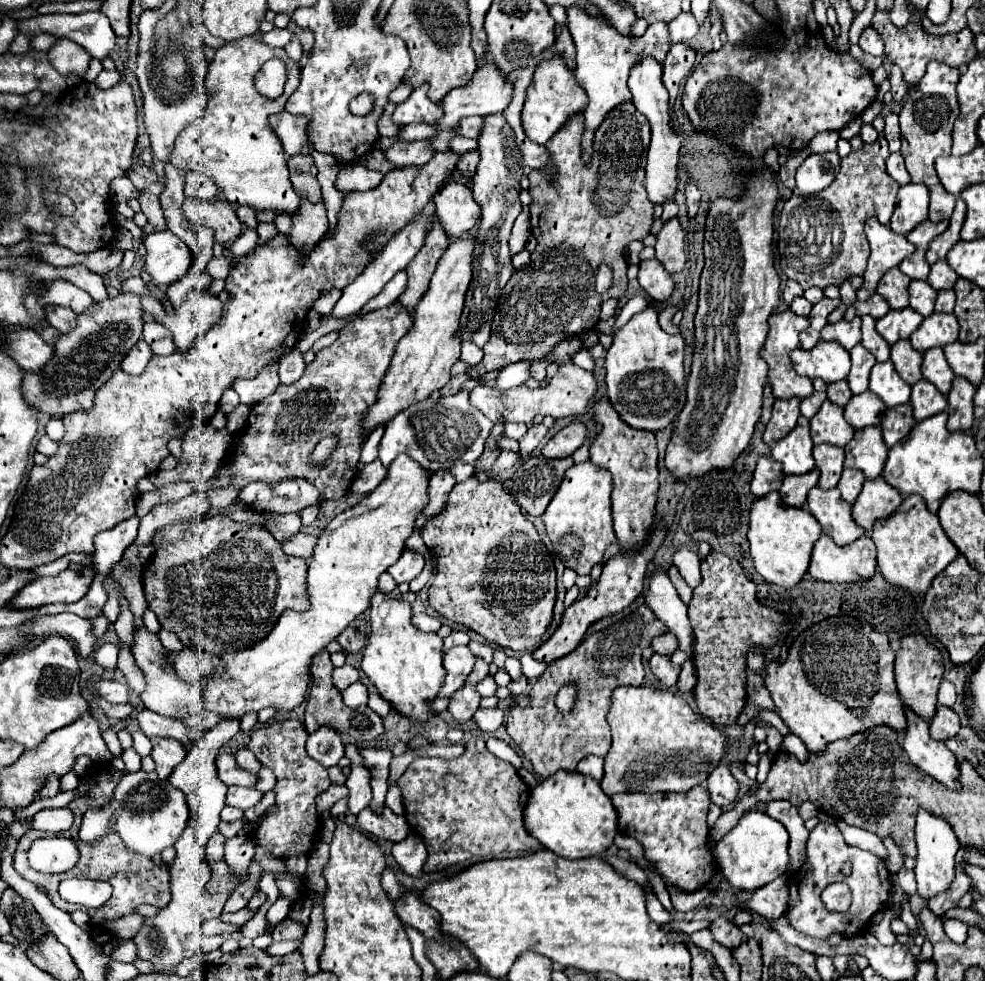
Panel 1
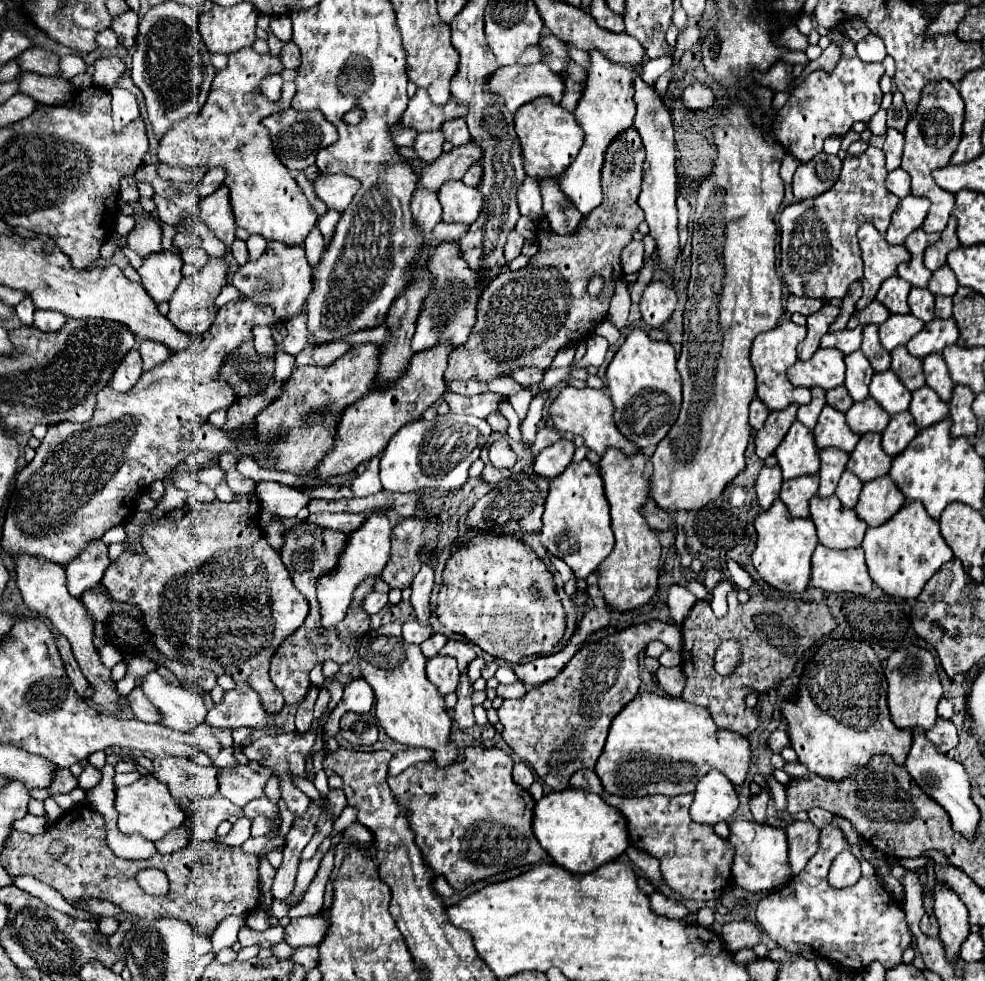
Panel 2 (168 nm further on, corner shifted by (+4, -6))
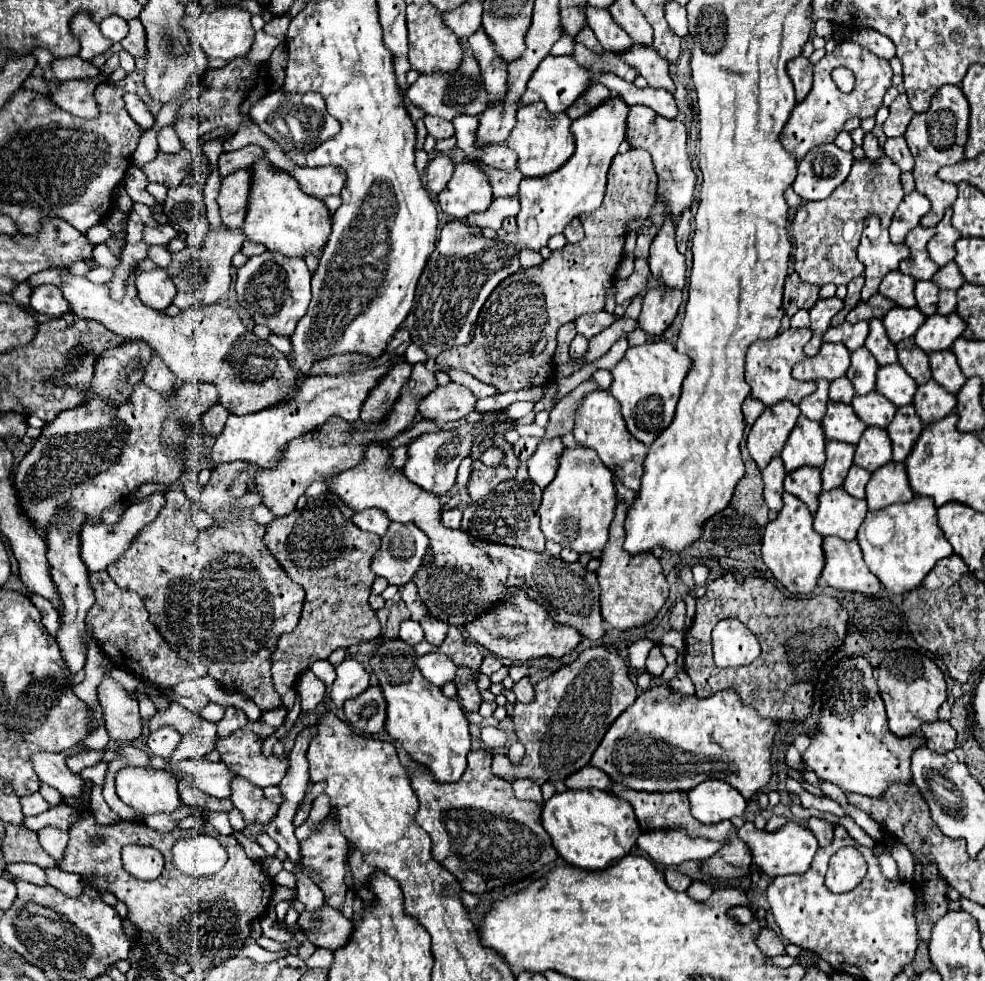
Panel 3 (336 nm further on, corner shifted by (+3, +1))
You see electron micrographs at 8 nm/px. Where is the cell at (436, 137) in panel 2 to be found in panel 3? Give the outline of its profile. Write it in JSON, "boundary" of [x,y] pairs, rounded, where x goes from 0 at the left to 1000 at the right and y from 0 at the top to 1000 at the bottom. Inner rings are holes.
{"boundary":[[[431,118],[431,128],[434,135],[442,141],[442,143],[450,143],[450,141],[458,141],[462,137],[462,130],[458,124],[448,122],[444,118]]]}

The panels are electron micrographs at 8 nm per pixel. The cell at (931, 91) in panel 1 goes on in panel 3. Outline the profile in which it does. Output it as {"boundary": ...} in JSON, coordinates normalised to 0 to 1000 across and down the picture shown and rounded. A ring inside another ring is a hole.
{"boundary":[[[961,86],[951,92],[951,96],[945,102],[943,112],[939,116],[929,116],[921,128],[919,143],[929,161],[929,171],[927,171],[929,190],[931,190],[931,196],[935,196],[937,200],[945,204],[943,218],[935,222],[935,230],[939,232],[951,230],[959,214],[965,212],[965,208],[972,202],[972,190],[953,183],[951,173],[959,167],[970,167],[978,163],[978,151],[982,145],[982,126],[984,126],[984,106],[974,88]]]}

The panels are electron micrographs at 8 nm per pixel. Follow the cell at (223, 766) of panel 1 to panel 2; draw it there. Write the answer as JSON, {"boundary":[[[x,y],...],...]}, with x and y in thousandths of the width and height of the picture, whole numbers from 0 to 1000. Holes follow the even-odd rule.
{"boundary":[[[252,780],[240,782],[240,786],[223,786],[223,810],[234,814],[238,821],[248,823],[254,814],[262,814],[268,810],[268,798],[274,794],[276,784],[266,782],[264,786],[256,786]]]}

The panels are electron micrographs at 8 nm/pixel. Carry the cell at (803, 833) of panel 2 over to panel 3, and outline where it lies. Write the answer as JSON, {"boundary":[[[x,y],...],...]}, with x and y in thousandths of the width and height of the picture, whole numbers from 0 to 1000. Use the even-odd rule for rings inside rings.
{"boundary":[[[821,834],[817,838],[817,842],[827,850],[831,862],[840,862],[846,854],[846,840],[838,838],[838,836],[831,836],[831,834]]]}

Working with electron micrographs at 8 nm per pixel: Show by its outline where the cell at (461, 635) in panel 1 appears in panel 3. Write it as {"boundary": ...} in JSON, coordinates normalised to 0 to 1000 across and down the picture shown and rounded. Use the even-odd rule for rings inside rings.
{"boundary":[[[456,638],[456,644],[450,652],[450,656],[446,659],[446,663],[456,669],[464,679],[472,679],[478,683],[484,683],[488,673],[490,673],[490,663],[486,656],[474,652],[466,640]]]}

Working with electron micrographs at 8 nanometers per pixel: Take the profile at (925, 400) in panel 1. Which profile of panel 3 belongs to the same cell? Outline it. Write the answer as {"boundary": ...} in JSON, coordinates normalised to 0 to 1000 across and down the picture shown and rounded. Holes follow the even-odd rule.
{"boundary":[[[949,387],[935,391],[929,400],[929,406],[927,406],[927,414],[939,432],[951,430],[957,424],[961,424],[970,416],[970,412],[972,412],[970,404],[963,402]]]}

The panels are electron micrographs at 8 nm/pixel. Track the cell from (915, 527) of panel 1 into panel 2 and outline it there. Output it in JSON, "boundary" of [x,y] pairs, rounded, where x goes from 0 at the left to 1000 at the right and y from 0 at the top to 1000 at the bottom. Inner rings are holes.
{"boundary":[[[922,511],[902,533],[883,537],[875,551],[875,560],[879,564],[879,578],[885,592],[897,604],[916,611],[930,611],[954,576],[969,568],[952,541],[952,531],[940,523],[934,511]],[[950,547],[952,556],[948,556]]]}

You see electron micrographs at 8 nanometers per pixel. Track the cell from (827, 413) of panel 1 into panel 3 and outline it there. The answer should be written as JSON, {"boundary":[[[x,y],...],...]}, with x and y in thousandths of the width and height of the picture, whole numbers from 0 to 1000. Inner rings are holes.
{"boundary":[[[846,408],[840,412],[840,422],[834,428],[834,434],[840,449],[856,449],[860,453],[870,453],[880,436],[874,428],[870,428],[870,422],[862,412]]]}

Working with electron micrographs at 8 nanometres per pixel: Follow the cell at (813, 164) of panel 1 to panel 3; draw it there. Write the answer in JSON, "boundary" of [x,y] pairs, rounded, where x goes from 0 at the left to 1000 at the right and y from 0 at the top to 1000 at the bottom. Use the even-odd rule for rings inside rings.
{"boundary":[[[848,147],[827,149],[809,169],[805,194],[817,204],[840,202],[862,177],[866,159]]]}

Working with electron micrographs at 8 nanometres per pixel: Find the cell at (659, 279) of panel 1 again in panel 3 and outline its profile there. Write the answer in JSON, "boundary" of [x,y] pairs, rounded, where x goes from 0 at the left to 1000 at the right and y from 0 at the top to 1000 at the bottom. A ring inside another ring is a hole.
{"boundary":[[[669,290],[655,298],[653,314],[647,328],[659,343],[669,343],[687,322],[689,310],[691,310],[691,296],[671,294]]]}

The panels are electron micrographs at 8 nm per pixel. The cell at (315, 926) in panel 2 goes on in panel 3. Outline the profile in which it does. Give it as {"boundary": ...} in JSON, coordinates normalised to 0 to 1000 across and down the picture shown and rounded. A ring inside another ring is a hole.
{"boundary":[[[332,922],[330,926],[326,926],[326,930],[308,928],[302,938],[302,944],[316,962],[334,968],[346,966],[358,948],[356,938],[352,938],[344,928],[334,926]]]}

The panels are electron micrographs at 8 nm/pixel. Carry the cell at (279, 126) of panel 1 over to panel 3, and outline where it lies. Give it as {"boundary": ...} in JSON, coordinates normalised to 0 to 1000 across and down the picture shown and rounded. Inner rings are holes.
{"boundary":[[[273,94],[263,106],[259,106],[253,114],[255,122],[275,141],[279,143],[287,155],[302,155],[312,159],[320,149],[328,147],[336,139],[344,135],[344,124],[330,112],[330,102],[326,96],[287,96]]]}

